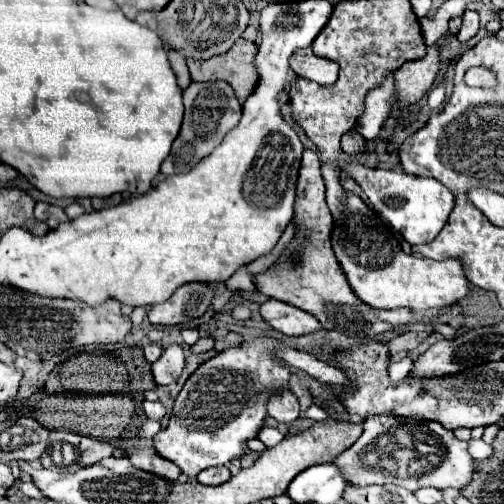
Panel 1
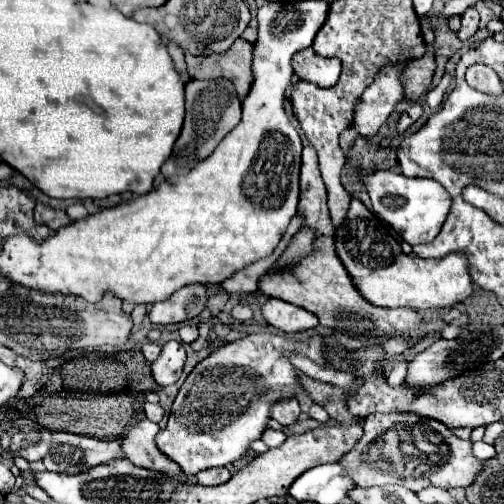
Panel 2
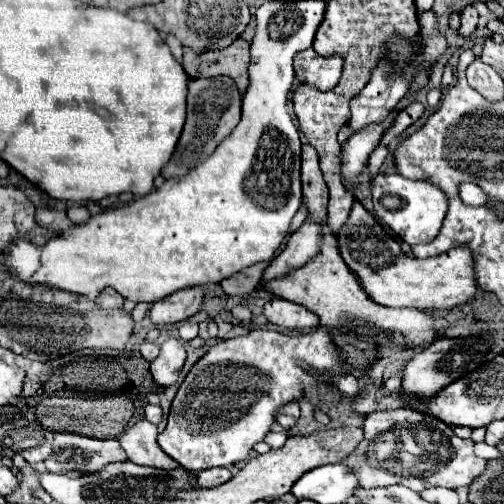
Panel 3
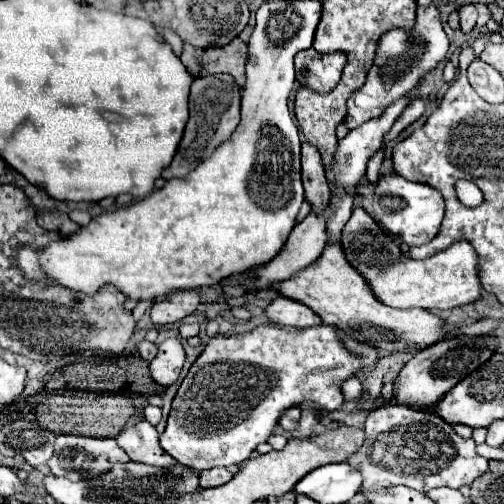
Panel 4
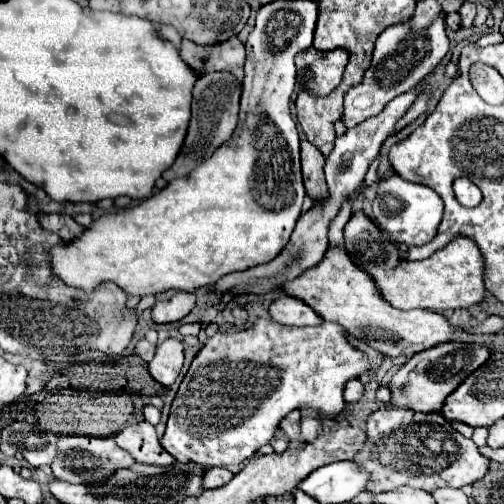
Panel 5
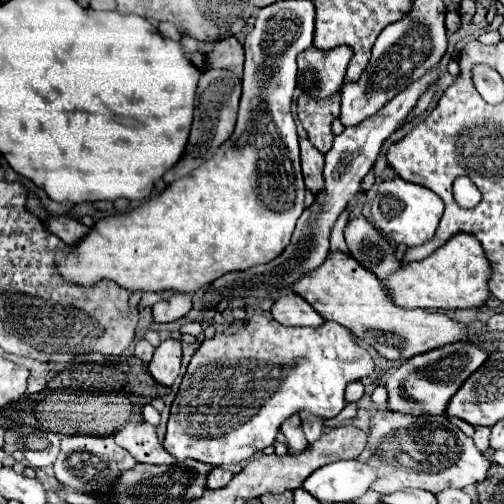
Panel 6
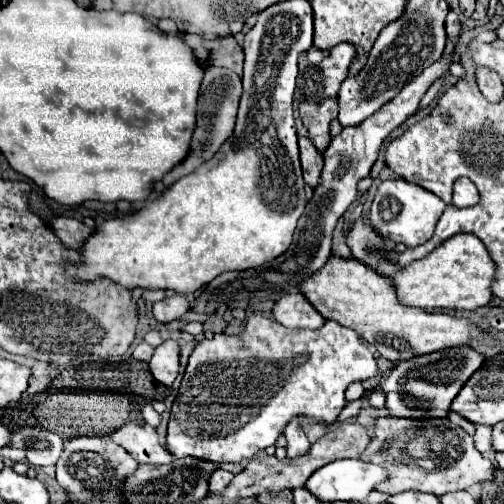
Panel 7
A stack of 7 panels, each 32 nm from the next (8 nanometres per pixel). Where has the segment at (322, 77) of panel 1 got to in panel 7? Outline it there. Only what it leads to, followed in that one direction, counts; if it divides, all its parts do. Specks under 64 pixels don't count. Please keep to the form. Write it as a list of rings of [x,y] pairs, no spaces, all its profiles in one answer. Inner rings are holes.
[[[348,42],[330,50],[318,50],[314,46],[306,50],[304,56],[298,58],[298,88],[302,96],[312,102],[334,98],[354,56],[356,50]]]

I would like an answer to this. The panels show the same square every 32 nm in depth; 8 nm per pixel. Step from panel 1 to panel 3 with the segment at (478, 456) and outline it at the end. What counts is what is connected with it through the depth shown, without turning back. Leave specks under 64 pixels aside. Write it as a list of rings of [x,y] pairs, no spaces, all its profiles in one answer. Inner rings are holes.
[[[478,442],[478,444],[474,446],[474,454],[480,456],[480,458],[484,458],[484,460],[490,460],[490,458],[500,456],[500,452],[496,450],[496,446],[488,446],[486,442]]]

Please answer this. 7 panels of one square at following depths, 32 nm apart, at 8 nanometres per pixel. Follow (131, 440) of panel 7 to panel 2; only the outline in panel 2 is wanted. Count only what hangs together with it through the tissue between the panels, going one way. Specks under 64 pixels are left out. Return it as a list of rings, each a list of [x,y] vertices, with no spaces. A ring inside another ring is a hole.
[[[142,420],[134,428],[128,430],[128,434],[122,438],[122,450],[126,458],[140,468],[164,472],[166,476],[176,476],[180,472],[180,466],[166,456],[160,456],[160,450],[156,448],[156,434],[158,434],[158,424],[150,420]]]

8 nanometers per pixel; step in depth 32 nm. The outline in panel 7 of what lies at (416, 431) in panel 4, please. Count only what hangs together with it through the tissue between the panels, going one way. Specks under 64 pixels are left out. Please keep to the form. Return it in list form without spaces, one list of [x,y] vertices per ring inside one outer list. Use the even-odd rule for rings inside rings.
[[[378,416],[374,422],[374,436],[360,460],[384,466],[388,478],[376,486],[378,492],[396,494],[402,490],[422,490],[430,494],[444,494],[452,490],[466,490],[472,484],[492,480],[494,464],[476,448],[472,436],[462,428],[448,424],[444,418],[398,418]]]

